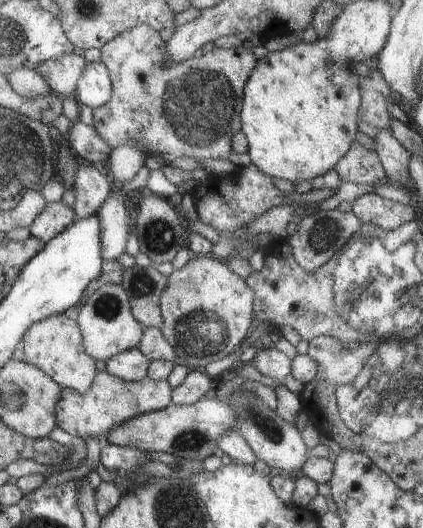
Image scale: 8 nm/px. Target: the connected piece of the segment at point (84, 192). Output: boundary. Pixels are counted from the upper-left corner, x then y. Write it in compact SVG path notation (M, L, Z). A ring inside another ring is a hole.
M84 164L78 172L77 186L75 187L74 212L78 220L88 218L98 211L104 199L109 195L113 186L108 182L102 170L92 164Z

